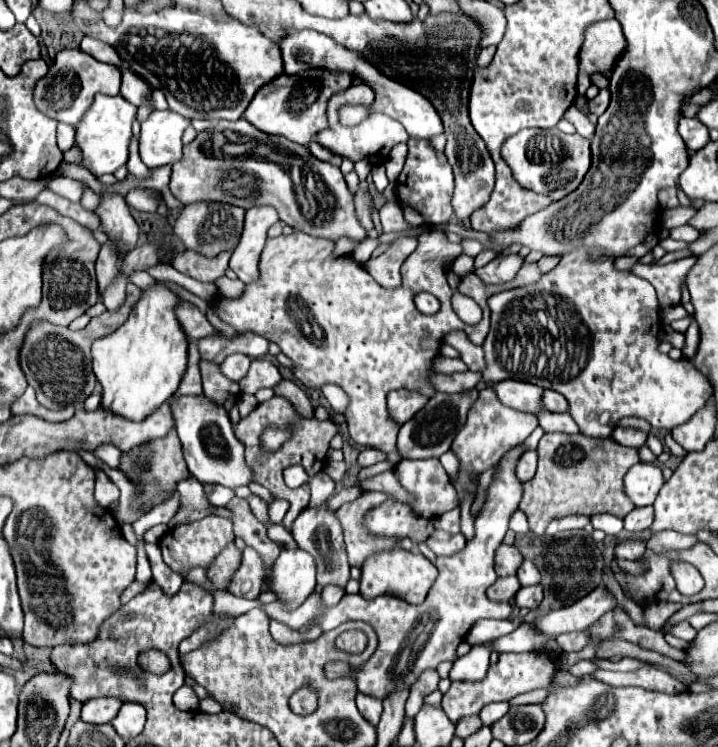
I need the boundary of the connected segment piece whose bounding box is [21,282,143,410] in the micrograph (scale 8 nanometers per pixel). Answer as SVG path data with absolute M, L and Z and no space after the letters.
M129 282L125 304L117 312L103 312L101 316L93 318L79 332L73 332L69 328L61 328L49 322L31 324L21 348L21 368L25 372L29 386L35 388L39 404L43 404L49 410L63 410L65 406L81 406L85 402L85 398L93 392L97 384L97 380L93 378L95 374L91 370L91 344L97 338L103 338L115 332L129 318L131 306L139 302L139 294L143 294L141 288Z

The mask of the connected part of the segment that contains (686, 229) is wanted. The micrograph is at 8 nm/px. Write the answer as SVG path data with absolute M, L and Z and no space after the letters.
M677 226L671 230L671 238L673 240L683 240L683 242L695 242L699 238L699 230L691 228L691 226Z

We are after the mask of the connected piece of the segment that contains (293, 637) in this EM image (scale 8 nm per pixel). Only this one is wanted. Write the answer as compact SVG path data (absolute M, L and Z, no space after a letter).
M271 622L271 636L275 638L275 642L279 644L297 644L297 642L309 642L309 640L315 640L319 636L319 628L313 628L305 634L297 632L297 630L291 630L289 626L285 624L277 624L277 622Z

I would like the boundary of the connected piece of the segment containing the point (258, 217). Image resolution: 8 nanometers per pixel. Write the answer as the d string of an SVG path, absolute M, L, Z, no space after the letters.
M253 206L247 210L241 240L229 262L229 268L241 282L251 284L259 278L259 256L267 240L267 230L275 222L279 222L279 214L271 206Z

